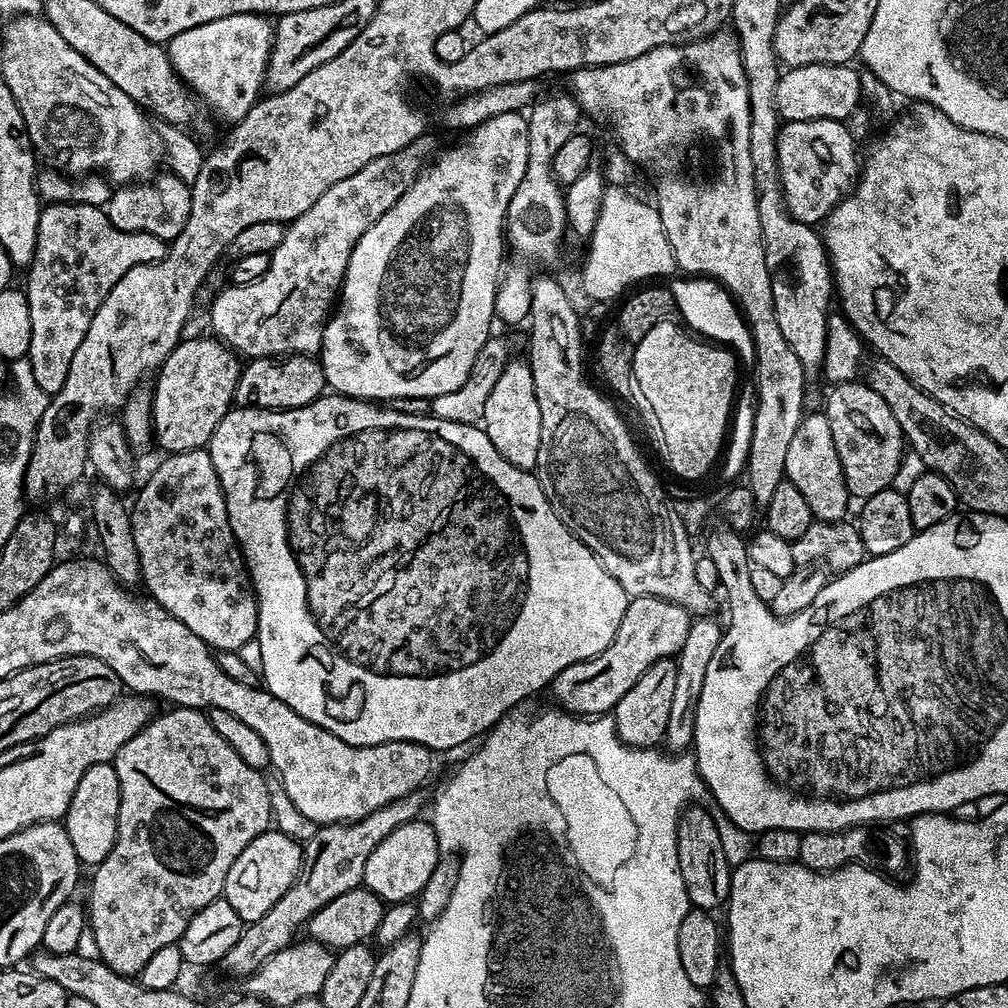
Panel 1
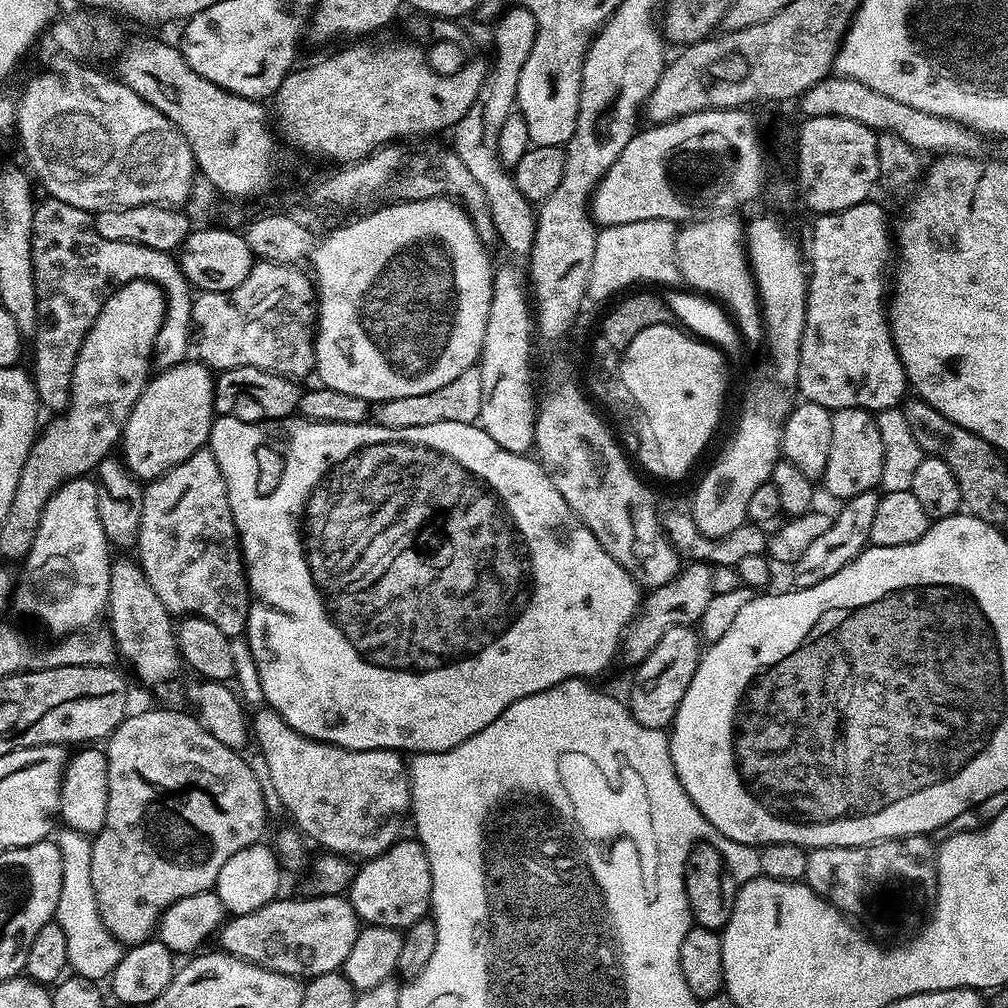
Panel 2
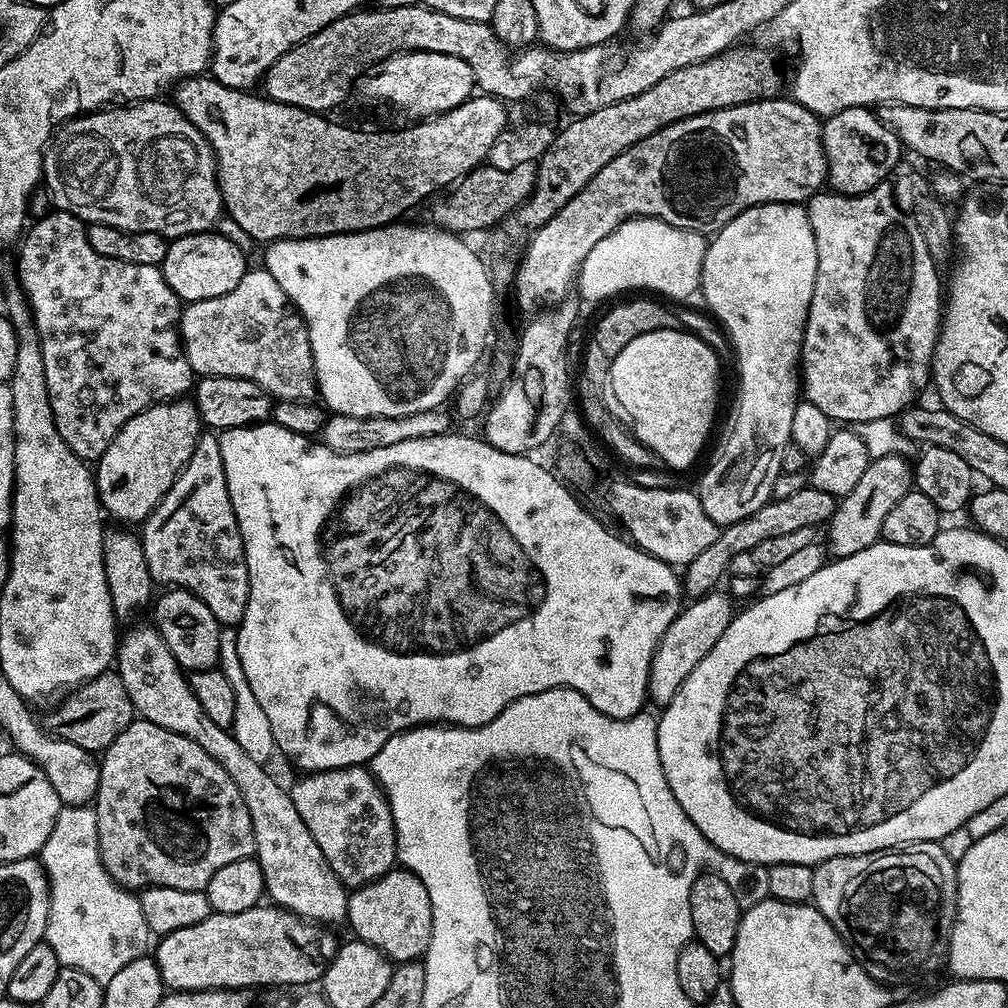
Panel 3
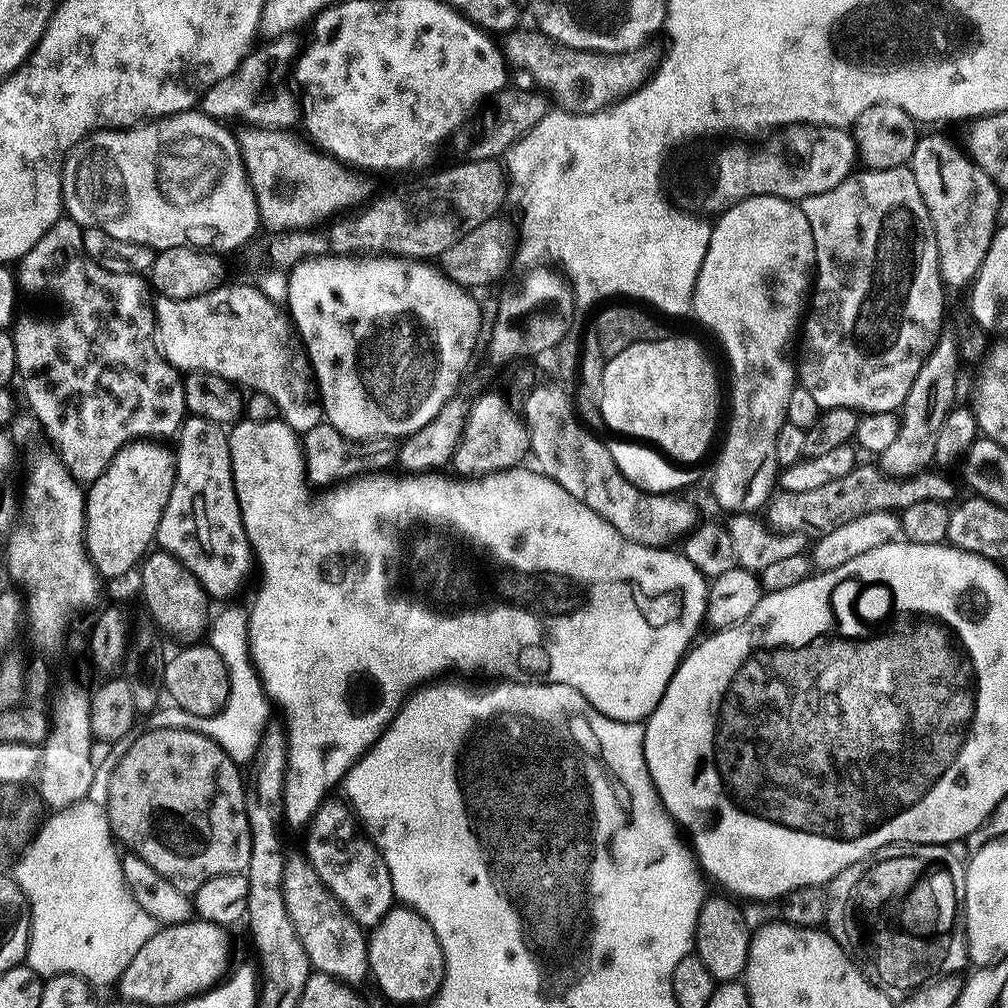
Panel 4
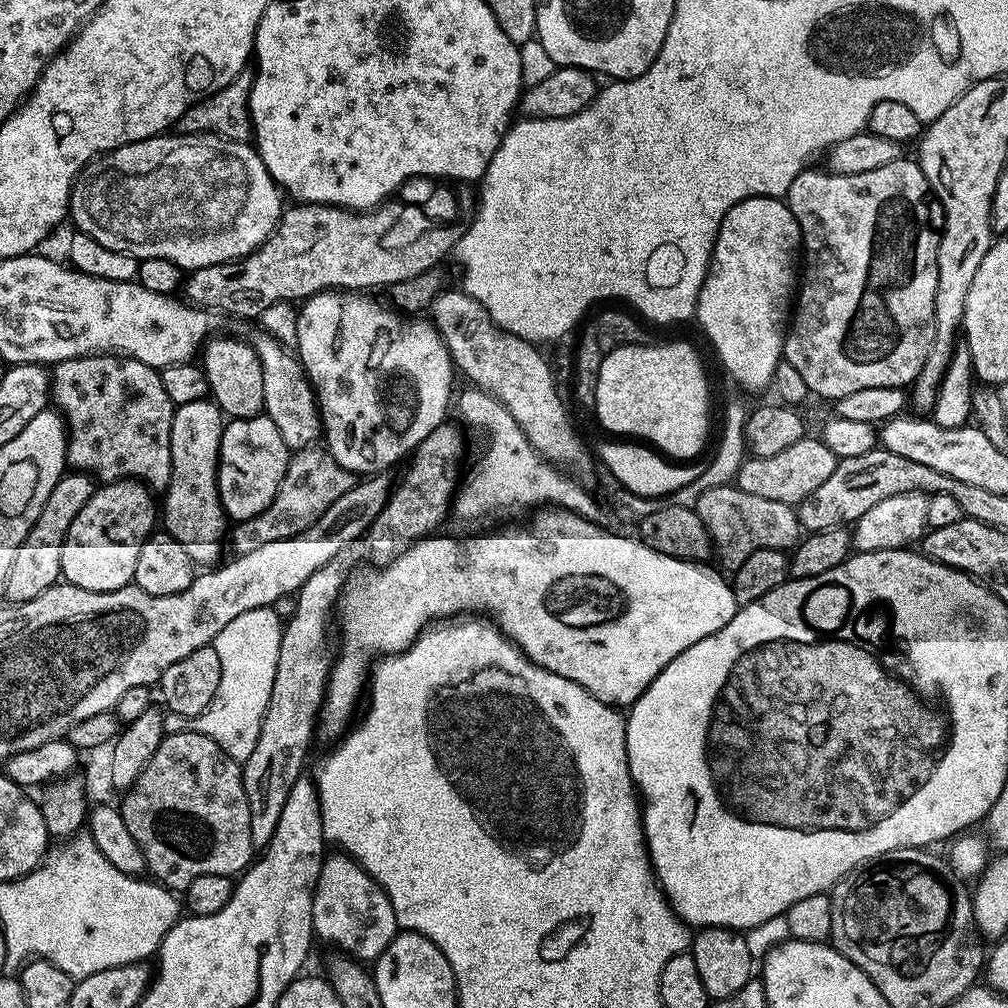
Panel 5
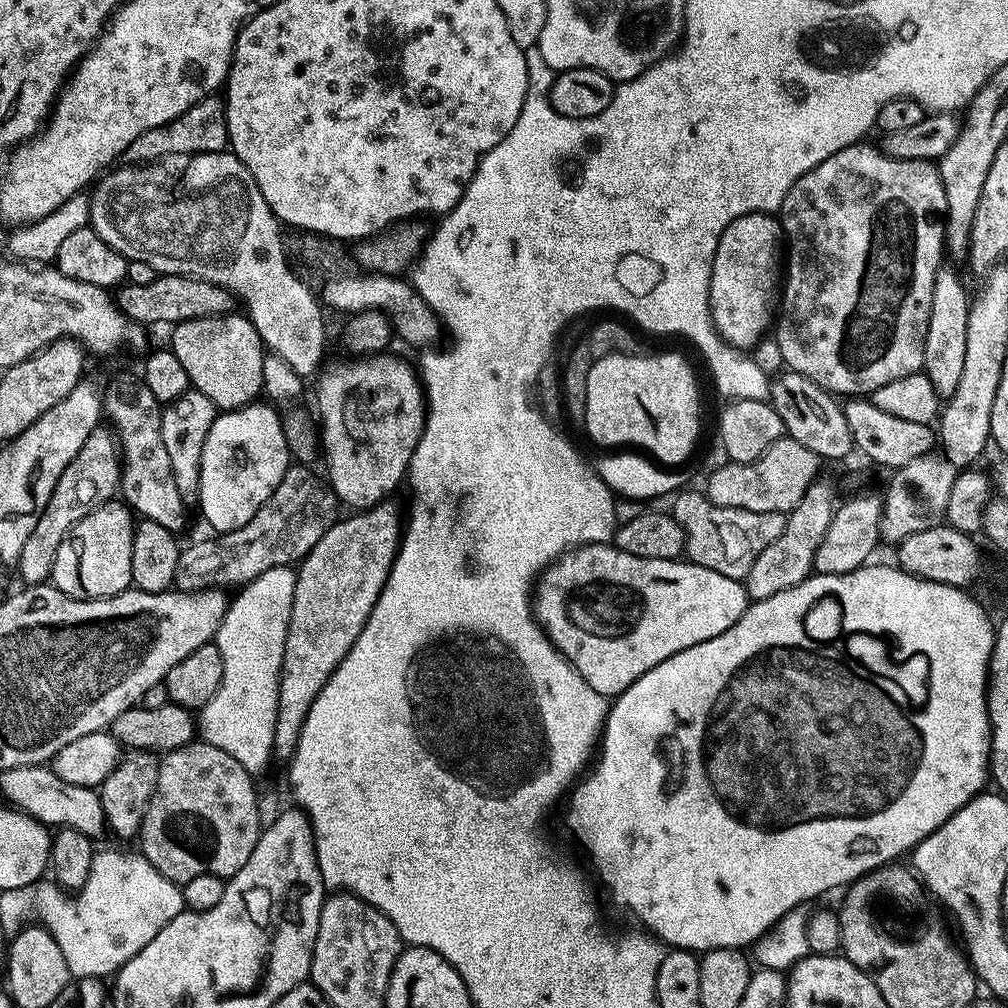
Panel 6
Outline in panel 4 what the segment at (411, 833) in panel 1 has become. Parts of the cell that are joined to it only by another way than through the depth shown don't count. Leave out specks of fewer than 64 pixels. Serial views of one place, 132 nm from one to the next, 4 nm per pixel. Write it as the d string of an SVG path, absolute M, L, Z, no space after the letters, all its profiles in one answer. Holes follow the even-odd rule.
M394 906L368 936L368 970L380 992L396 1004L427 1005L444 981L444 955L434 930L417 912Z

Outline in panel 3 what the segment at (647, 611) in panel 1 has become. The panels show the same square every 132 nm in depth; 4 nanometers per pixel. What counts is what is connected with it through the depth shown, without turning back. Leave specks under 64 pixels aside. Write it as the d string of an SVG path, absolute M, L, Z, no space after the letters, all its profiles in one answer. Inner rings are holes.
M805 486L802 490L798 490L791 495L790 498L771 499L758 510L754 510L754 514L750 514L733 524L723 525L720 529L720 536L714 542L714 546L709 546L707 550L702 550L702 554L698 554L698 558L691 560L683 569L683 591L687 595L689 592L689 597L692 598L699 598L705 596L707 592L717 591L721 587L722 581L729 575L728 566L736 551L747 552L756 548L758 542L766 542L766 538L790 534L793 530L802 528L815 529L817 527L816 524L820 524L820 526L827 525L828 521L832 519L837 503L837 497L831 496L828 492Z

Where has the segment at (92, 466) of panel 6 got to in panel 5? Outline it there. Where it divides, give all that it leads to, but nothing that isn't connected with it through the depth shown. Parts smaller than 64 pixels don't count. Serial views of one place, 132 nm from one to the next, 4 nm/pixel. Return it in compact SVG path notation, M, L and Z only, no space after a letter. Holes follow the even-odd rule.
M73 471L71 474L61 476L54 490L39 515L38 522L24 539L24 544L16 548L14 562L10 565L10 574L6 578L6 590L2 593L3 599L9 605L22 604L38 598L48 588L54 587L61 579L62 545L70 526L82 506L86 506L95 495L97 485L91 475Z

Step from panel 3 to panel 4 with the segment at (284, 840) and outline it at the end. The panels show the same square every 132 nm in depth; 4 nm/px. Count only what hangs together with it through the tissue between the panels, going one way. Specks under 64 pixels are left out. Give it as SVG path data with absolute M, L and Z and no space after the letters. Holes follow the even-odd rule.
M289 855L284 862L284 877L282 878L282 890L284 891L284 902L286 910L290 914L290 922L294 922L294 930L298 934L298 942L302 942L302 950L310 958L315 971L332 976L335 980L341 980L349 986L360 986L365 979L369 979L368 970L368 936L365 929L348 917L344 907L326 891L321 884L318 874L312 869L303 855Z

